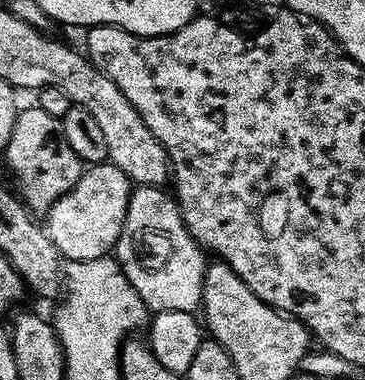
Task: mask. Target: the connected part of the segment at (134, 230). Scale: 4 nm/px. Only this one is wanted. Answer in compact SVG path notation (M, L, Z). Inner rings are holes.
M133 186L115 257L131 288L139 292L150 311L193 312L201 306L207 255L187 232L177 199L168 189Z

